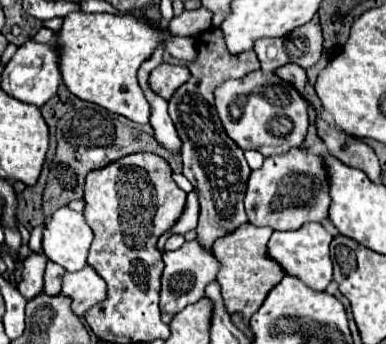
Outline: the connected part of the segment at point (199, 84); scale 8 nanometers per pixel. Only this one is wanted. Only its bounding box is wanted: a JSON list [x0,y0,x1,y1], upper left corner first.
[169,27,259,249]

